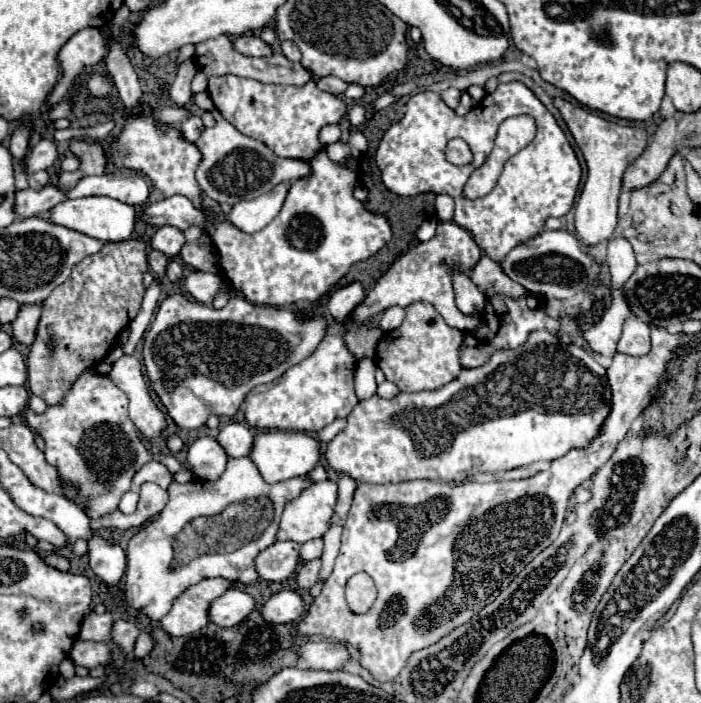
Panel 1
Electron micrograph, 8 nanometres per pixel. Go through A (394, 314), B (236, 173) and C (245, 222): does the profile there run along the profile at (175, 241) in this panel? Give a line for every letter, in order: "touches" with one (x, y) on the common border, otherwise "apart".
A: apart
B: apart
C: apart

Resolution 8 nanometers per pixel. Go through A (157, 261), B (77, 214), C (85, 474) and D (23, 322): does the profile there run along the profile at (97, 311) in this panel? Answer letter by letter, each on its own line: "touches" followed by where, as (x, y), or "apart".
A: touches (147, 259)
B: touches (119, 240)
C: touches (65, 392)
D: touches (37, 326)

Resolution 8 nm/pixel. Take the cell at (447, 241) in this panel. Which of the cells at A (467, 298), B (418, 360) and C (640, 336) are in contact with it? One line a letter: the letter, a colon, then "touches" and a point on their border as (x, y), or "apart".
A: touches (454, 295)
B: touches (438, 312)
C: apart

